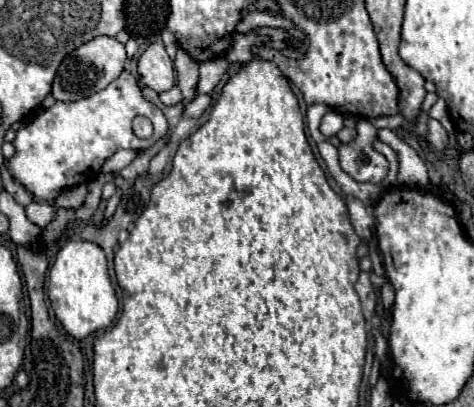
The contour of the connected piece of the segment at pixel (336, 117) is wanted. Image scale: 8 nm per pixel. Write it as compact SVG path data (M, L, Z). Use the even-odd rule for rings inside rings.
M330 111L322 117L322 123L320 123L320 131L324 137L334 137L340 129L344 127L344 119L340 113L336 111Z

